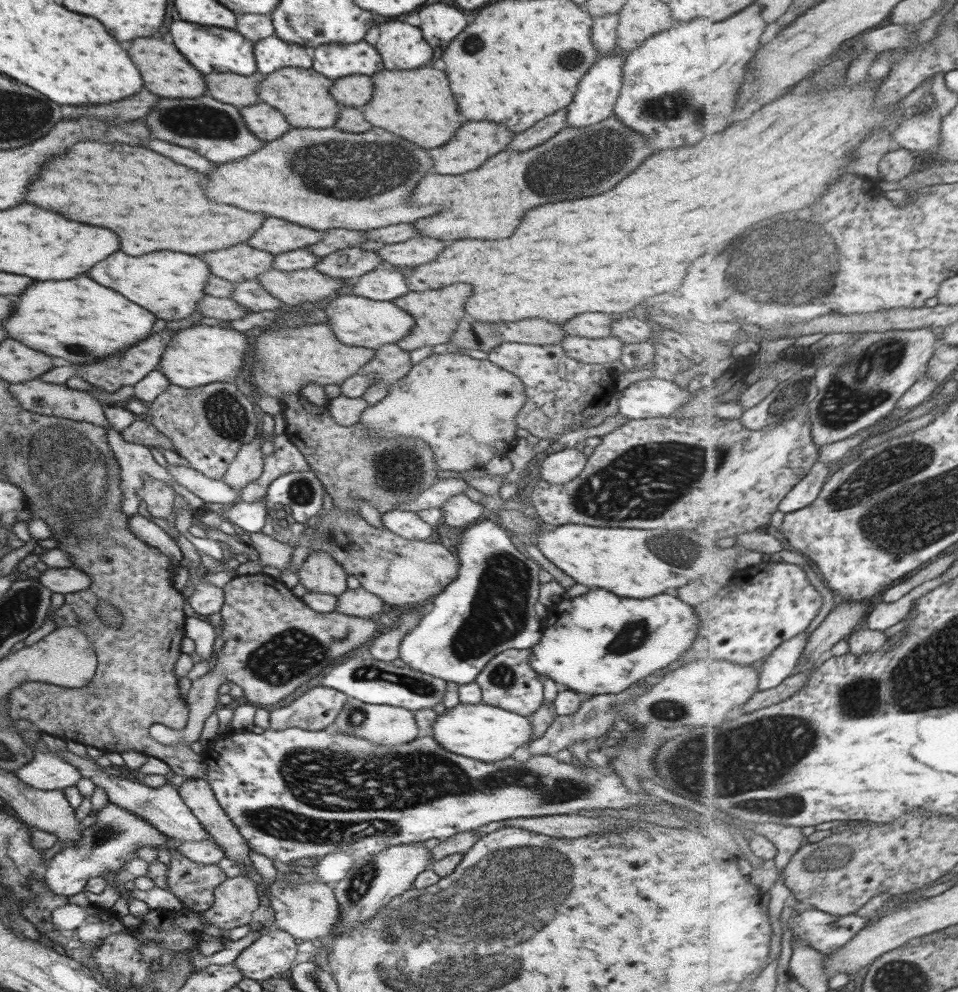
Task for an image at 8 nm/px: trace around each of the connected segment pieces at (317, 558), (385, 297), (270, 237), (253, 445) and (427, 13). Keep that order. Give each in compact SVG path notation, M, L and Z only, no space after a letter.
M327 552L308 554L295 574L306 593L338 597L347 589L345 570Z
M373 269L352 282L349 292L353 296L377 301L393 301L399 295L409 292L405 277L396 269Z
M269 217L261 221L261 226L244 243L254 250L275 255L289 250L306 249L321 239L321 233L322 231L297 226L281 218Z
M260 432L249 444L243 444L233 461L226 467L226 472L220 480L238 492L256 480L262 472L263 455L260 448L266 440L267 434Z
M445 4L423 6L417 16L419 30L423 30L423 39L431 48L451 42L451 38L455 38L465 26L465 16Z

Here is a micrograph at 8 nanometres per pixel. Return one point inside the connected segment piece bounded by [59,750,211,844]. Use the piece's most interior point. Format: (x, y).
(162, 807)

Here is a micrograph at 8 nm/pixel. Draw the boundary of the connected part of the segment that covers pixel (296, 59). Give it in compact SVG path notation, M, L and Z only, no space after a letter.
M275 36L257 40L252 44L256 71L263 75L285 68L311 68L311 53L305 47L288 44Z

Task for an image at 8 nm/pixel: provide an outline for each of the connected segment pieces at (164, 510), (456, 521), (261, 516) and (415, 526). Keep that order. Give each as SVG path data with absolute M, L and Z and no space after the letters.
M145 473L141 475L140 480L142 488L137 490L137 496L145 502L148 514L158 519L172 516L172 503L175 496L173 488Z
M457 494L447 498L438 506L440 516L449 527L464 527L466 524L473 524L481 519L482 506L469 500L464 494Z
M264 498L257 503L245 503L236 501L218 512L224 521L239 527L244 533L261 532L265 524L267 508L264 506Z
M393 508L380 516L381 527L393 532L404 540L424 541L431 537L431 526L417 517L412 511Z

